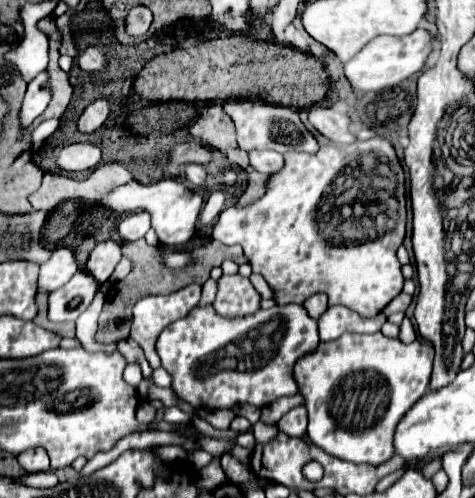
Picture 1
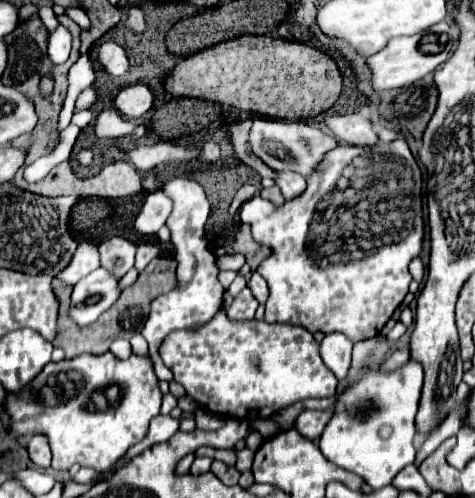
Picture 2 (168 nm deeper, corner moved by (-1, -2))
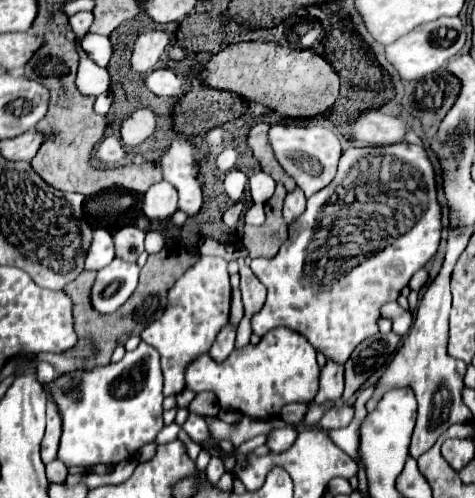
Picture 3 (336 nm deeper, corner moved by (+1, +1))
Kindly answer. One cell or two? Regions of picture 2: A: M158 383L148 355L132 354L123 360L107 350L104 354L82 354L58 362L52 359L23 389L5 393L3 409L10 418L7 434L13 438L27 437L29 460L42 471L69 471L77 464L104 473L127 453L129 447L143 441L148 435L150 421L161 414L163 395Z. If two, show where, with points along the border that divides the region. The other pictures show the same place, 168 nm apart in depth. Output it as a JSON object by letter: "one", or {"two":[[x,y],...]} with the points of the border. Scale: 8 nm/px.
{"A":{"two":[[27,437],[39,433],[48,441],[52,468]]}}

